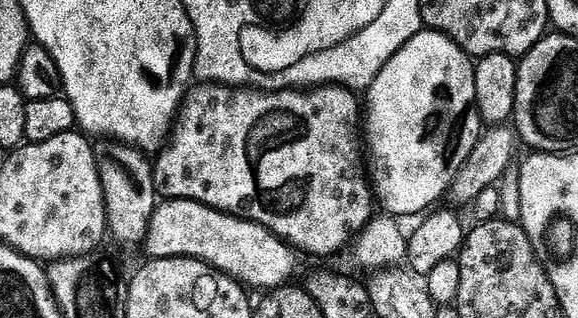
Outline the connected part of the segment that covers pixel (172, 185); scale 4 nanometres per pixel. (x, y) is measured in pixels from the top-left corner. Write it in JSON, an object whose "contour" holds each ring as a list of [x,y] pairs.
{"contour":[[[203,82],[188,91],[173,131],[168,135],[161,151],[154,157],[154,187],[163,200],[196,200],[207,208],[234,214],[239,208],[239,202],[253,192],[253,180],[245,158],[245,136],[257,116],[265,112],[269,102],[285,98],[285,90],[262,92],[259,88],[251,87]]]}

